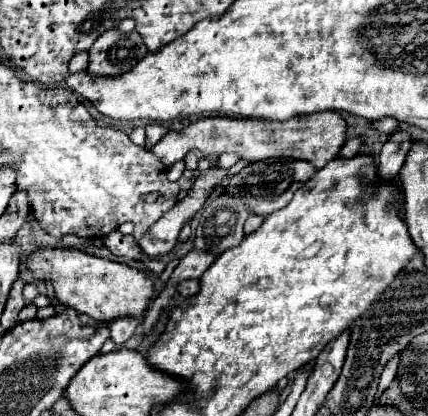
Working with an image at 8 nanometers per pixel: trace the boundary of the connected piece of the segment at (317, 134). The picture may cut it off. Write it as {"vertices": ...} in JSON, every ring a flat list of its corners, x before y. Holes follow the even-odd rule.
{"vertices":[[323,111,307,117,291,117,287,121,265,119,233,119,233,117,205,117,193,121,183,131,169,131,157,145,155,155,161,161,183,159,189,151,199,151,203,157,217,157,221,153,237,153,245,161,263,161,271,157,289,157,313,163,317,169,335,159,347,139,347,123,341,113],[173,155,173,159,171,159]]}

